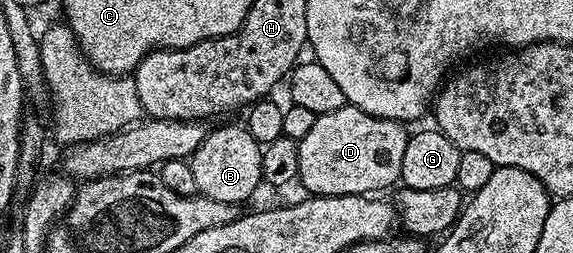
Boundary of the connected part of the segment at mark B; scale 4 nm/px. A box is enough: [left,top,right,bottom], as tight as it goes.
[190,126,263,205]

